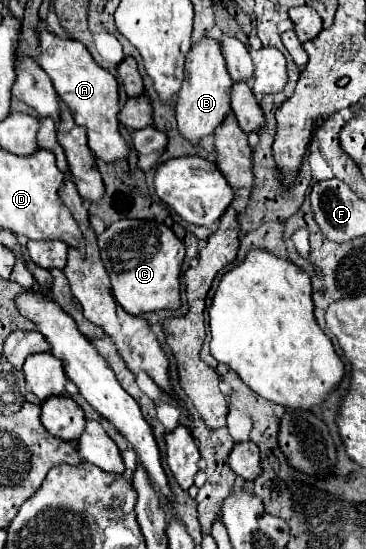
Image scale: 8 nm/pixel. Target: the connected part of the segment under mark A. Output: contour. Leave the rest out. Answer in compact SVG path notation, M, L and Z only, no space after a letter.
M42 31L40 45L42 45L42 57L38 59L38 63L50 75L54 89L62 97L66 107L70 107L76 113L76 123L88 129L88 145L92 153L106 163L128 159L132 149L118 131L120 101L118 101L116 77L110 71L102 69L80 41L60 39L48 31Z

